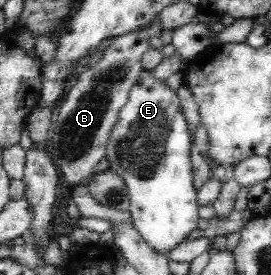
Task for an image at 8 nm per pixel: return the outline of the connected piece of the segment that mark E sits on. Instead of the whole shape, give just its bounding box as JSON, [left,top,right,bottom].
[105,66,197,252]

